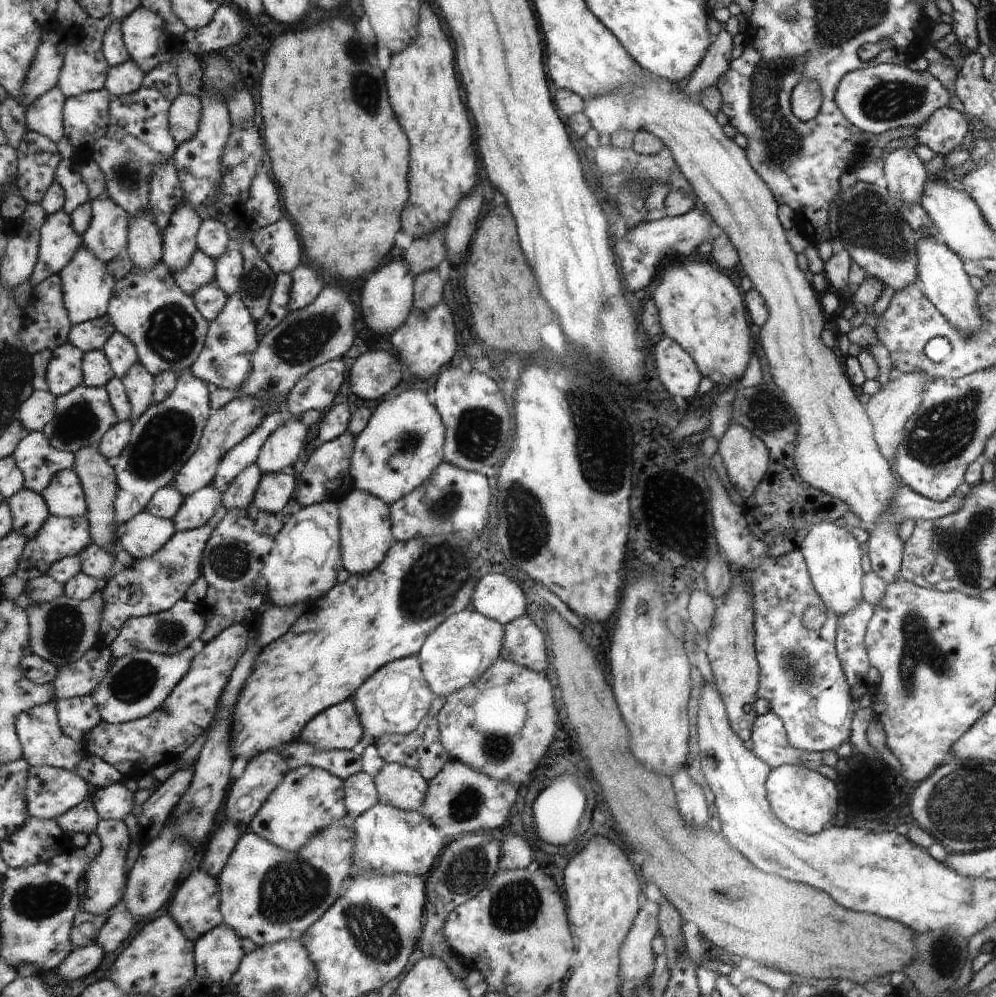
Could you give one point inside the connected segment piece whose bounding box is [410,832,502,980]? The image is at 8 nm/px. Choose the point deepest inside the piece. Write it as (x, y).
(465, 866)

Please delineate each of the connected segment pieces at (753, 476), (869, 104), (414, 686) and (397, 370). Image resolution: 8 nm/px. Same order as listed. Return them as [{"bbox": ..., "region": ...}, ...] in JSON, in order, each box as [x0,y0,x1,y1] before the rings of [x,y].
[{"bbox":[717,422,768,500],"region":[[[731,422],[717,451],[734,490],[744,500],[750,498],[768,468],[768,447],[747,428]]]},{"bbox":[835,65,950,134],"region":[[[874,65],[854,70],[840,81],[835,94],[848,122],[862,133],[882,134],[898,128],[920,128],[935,110],[948,106],[950,92],[927,70],[914,71],[903,65]]]},{"bbox":[352,656,432,745],"region":[[[412,656],[389,662],[372,674],[359,686],[352,702],[355,702],[359,721],[363,725],[363,738],[369,739],[371,745],[377,745],[390,734],[405,735],[414,732],[430,710],[432,690],[424,678],[419,658]]]},{"bbox":[349,350,402,400],"region":[[[371,350],[358,356],[349,371],[350,392],[362,400],[380,400],[398,386],[402,365],[387,350]]]}]

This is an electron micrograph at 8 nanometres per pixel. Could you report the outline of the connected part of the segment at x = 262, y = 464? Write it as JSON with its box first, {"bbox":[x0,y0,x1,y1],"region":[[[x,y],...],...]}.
{"bbox":[255,420,307,474],"region":[[[300,420],[286,422],[264,442],[263,450],[255,462],[262,474],[291,471],[304,446],[307,430]]]}

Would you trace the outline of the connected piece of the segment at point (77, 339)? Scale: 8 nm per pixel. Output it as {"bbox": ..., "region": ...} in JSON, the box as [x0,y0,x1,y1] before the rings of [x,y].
{"bbox":[69,313,117,353],"region":[[[108,313],[103,317],[73,325],[69,341],[87,353],[94,350],[105,350],[112,334],[117,331],[116,324],[112,322],[112,316]]]}

